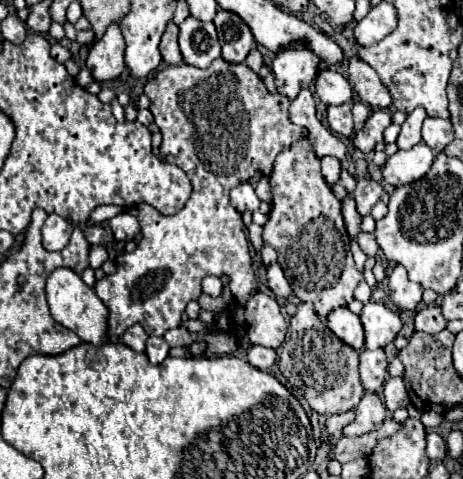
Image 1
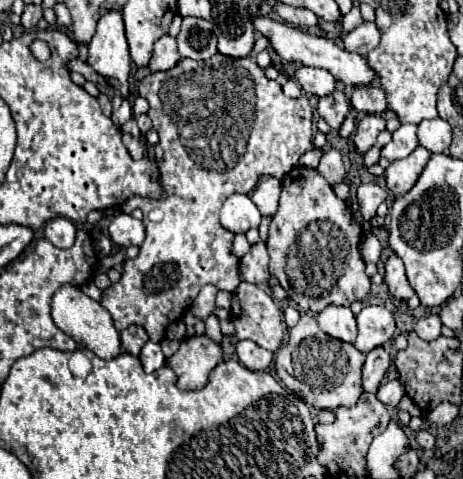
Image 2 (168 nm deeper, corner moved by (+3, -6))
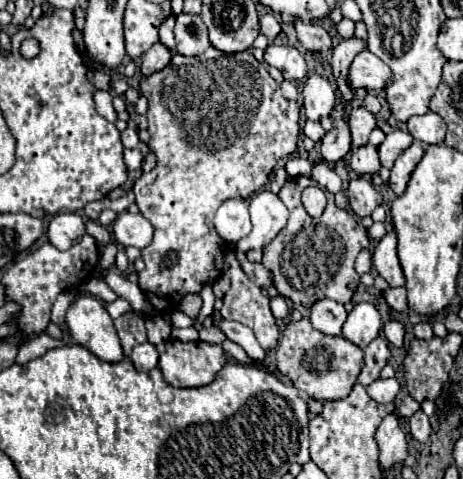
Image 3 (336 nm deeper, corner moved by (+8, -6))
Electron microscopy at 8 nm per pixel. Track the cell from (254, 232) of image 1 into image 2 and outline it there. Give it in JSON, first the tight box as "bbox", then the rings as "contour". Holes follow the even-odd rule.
{"bbox":[239,242,269,284],"contour":[[[263,242],[257,246],[251,246],[251,250],[239,260],[241,268],[241,280],[243,282],[253,282],[253,284],[265,284],[269,280],[269,254]]]}

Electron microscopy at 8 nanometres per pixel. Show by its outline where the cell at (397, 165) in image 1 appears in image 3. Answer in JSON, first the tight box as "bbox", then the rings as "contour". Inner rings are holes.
{"bbox":[388,142,424,196],"contour":[[[412,142],[412,146],[410,146],[402,156],[396,158],[396,162],[394,162],[394,166],[392,166],[392,174],[390,174],[388,184],[390,184],[390,188],[392,188],[398,196],[404,194],[406,184],[408,184],[408,180],[410,180],[410,174],[412,174],[412,170],[416,168],[416,164],[422,160],[422,156],[424,156],[424,146],[422,146],[420,142]]]}

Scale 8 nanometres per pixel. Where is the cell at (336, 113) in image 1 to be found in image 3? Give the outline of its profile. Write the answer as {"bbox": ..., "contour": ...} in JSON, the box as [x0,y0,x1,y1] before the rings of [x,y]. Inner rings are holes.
{"bbox":[302,74,336,120],"contour":[[[318,74],[308,78],[302,94],[304,94],[302,108],[304,108],[308,120],[322,120],[332,114],[334,104],[336,104],[336,92],[326,78],[322,78]]]}

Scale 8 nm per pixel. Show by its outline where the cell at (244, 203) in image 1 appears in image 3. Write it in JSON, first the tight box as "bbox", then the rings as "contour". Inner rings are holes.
{"bbox":[214,200,252,244],"contour":[[[226,200],[216,210],[214,226],[220,238],[228,244],[236,244],[240,238],[244,238],[252,230],[248,202],[246,200]]]}

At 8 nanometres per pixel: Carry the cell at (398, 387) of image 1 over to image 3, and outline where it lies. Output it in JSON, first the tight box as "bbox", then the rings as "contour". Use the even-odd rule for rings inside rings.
{"bbox":[368,378,400,404],"contour":[[[388,378],[388,380],[374,380],[370,386],[368,386],[368,394],[372,400],[380,402],[380,404],[386,404],[386,402],[392,402],[396,398],[400,390],[400,384],[396,378]]]}

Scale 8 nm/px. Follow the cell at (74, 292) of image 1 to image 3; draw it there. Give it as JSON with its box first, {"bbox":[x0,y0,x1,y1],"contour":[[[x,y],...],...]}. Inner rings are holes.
{"bbox":[66,296,124,362],"contour":[[[92,296],[76,298],[66,312],[66,324],[72,340],[100,360],[120,362],[124,358],[114,322],[100,300]]]}

